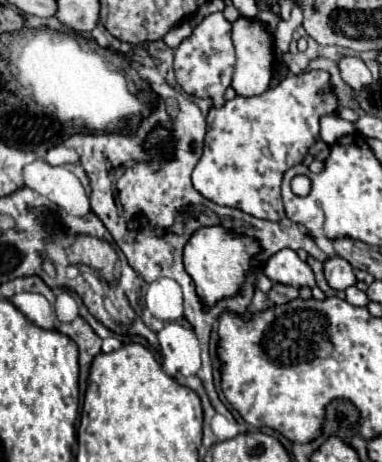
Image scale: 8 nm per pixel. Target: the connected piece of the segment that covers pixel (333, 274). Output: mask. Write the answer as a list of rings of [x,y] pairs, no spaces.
[[[339,256],[337,258],[329,258],[323,264],[323,268],[325,268],[325,280],[335,290],[347,290],[349,286],[355,286],[355,282],[357,282],[351,264],[347,260],[339,258]]]

